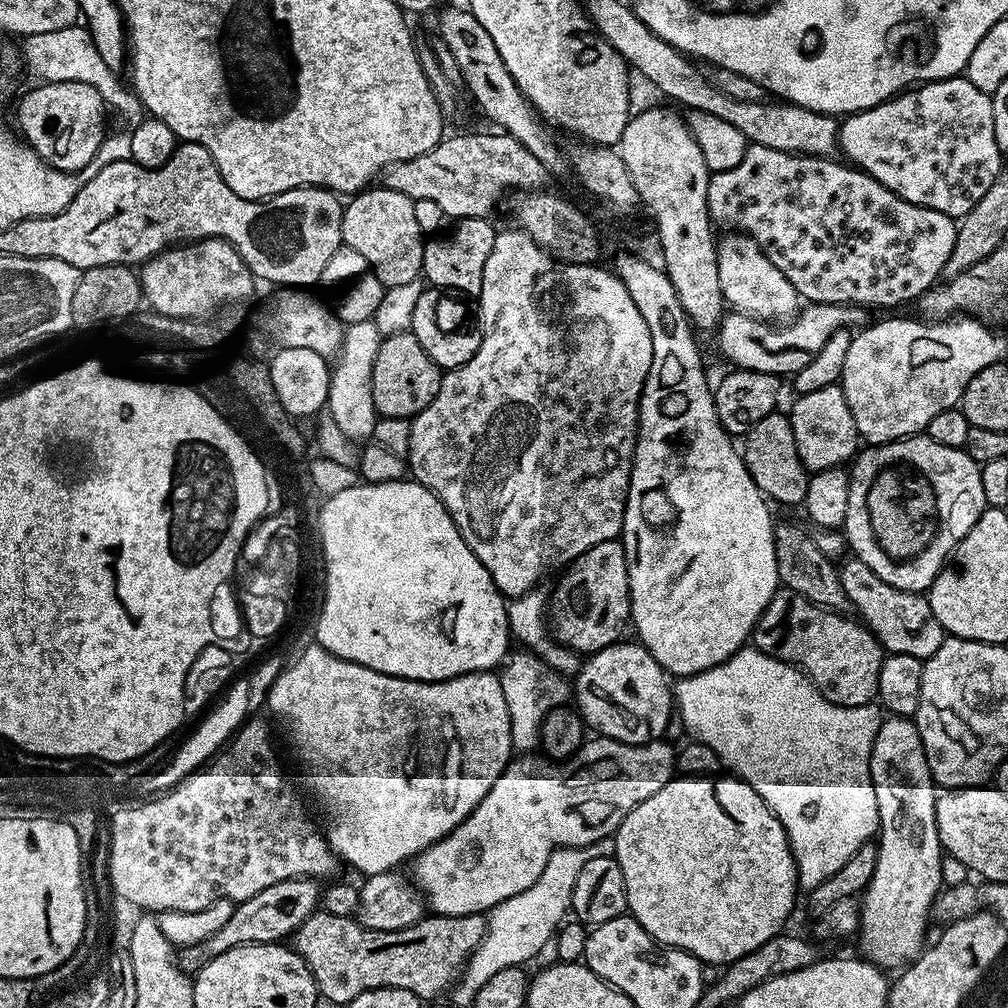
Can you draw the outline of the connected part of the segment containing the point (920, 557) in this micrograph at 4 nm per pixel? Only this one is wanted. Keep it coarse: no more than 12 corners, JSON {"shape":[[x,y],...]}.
{"shape":[[927,434],[865,447],[842,531],[924,594],[985,507],[980,465]]}

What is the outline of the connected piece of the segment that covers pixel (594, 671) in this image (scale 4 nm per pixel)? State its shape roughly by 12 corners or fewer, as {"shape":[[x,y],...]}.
{"shape":[[639,642],[591,653],[574,707],[593,733],[661,739],[674,688]]}

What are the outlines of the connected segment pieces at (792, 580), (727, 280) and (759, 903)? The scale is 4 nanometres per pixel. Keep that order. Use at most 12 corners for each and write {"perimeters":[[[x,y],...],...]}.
{"perimeters":[[[796,524],[774,527],[783,587],[820,608],[849,607],[837,565]],[[743,234],[718,240],[725,305],[787,322],[802,297]],[[735,775],[673,778],[615,830],[628,912],[727,966],[798,873]]]}

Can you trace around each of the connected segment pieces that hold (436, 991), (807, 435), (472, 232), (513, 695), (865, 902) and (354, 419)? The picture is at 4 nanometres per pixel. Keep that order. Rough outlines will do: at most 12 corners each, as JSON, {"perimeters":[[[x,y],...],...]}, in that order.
{"perimeters":[[[317,910],[290,937],[317,993],[428,1002],[482,942],[479,916],[366,930]],[[839,384],[796,396],[790,419],[809,473],[857,455]],[[456,220],[424,245],[423,279],[472,298],[497,229]],[[527,650],[498,675],[513,749],[540,748],[546,714],[570,700],[570,684]],[[885,717],[870,760],[878,861],[861,955],[925,945],[944,884],[936,783],[917,726]],[[347,325],[331,365],[326,411],[353,442],[378,417],[370,378],[380,332]]]}

